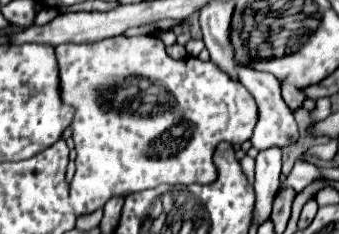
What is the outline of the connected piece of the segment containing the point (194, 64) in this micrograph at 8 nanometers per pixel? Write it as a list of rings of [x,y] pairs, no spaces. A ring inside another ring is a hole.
[[[114,36],[114,38],[106,38],[106,40],[98,40],[98,42],[86,42],[86,44],[74,44],[74,42],[68,42],[68,44],[60,44],[56,48],[56,58],[58,58],[58,64],[60,64],[60,82],[62,82],[62,98],[64,98],[64,104],[68,106],[74,106],[76,108],[76,116],[72,120],[72,138],[74,138],[74,144],[76,144],[76,174],[70,182],[70,204],[76,212],[76,216],[84,216],[84,214],[92,214],[94,210],[102,208],[106,204],[106,200],[110,196],[116,196],[116,194],[122,194],[122,196],[128,196],[130,192],[140,192],[140,190],[148,190],[148,188],[154,188],[158,184],[210,184],[216,180],[218,172],[216,172],[216,166],[212,162],[212,154],[214,154],[214,148],[224,140],[224,142],[246,142],[250,140],[252,136],[252,130],[258,122],[258,106],[256,106],[256,100],[254,96],[238,82],[238,80],[232,80],[230,76],[226,76],[224,70],[220,70],[212,60],[208,62],[202,62],[198,58],[184,58],[184,60],[174,60],[166,54],[164,50],[164,44],[162,40],[158,40],[156,36]],[[132,76],[138,76],[138,78],[146,78],[150,80],[152,84],[160,84],[164,86],[168,92],[172,92],[174,96],[174,104],[170,108],[164,108],[162,112],[158,114],[138,114],[138,112],[124,112],[124,114],[114,114],[114,116],[106,116],[106,108],[102,108],[102,104],[106,102],[104,94],[106,92],[114,92],[118,90],[124,80],[132,78]],[[160,140],[160,150],[152,150],[154,144]]]

